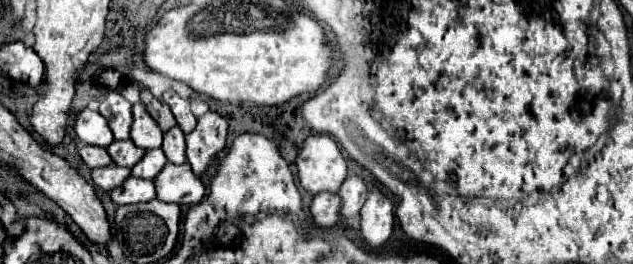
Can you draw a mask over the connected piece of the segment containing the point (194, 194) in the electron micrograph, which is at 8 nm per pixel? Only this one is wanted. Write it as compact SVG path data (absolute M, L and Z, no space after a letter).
M167 162L159 176L155 176L155 190L157 200L173 202L179 206L193 206L205 196L205 186L199 176L193 174L189 164L177 166Z

